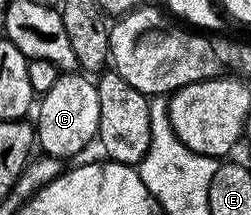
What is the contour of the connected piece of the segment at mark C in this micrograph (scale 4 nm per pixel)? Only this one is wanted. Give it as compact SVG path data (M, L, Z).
M71 70L61 74L37 104L37 144L48 156L64 158L86 150L98 137L101 122L101 105L97 103L96 81Z

